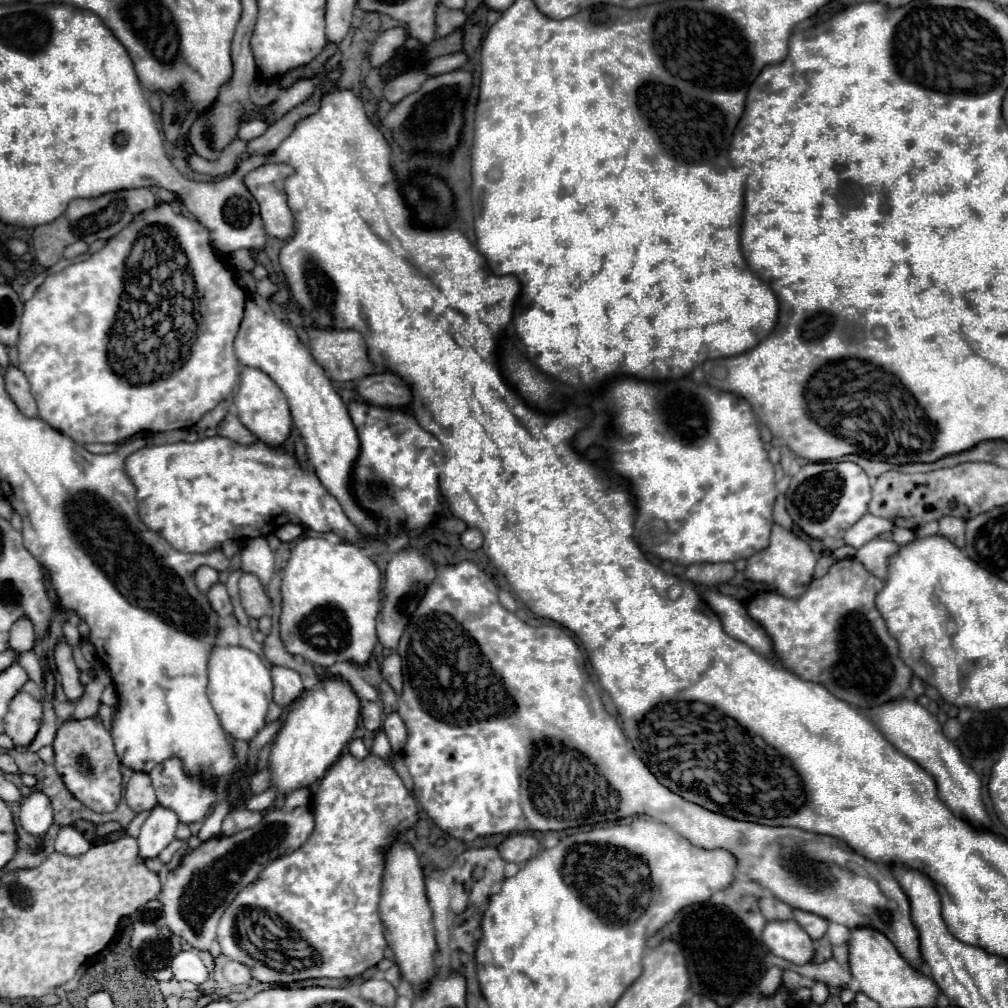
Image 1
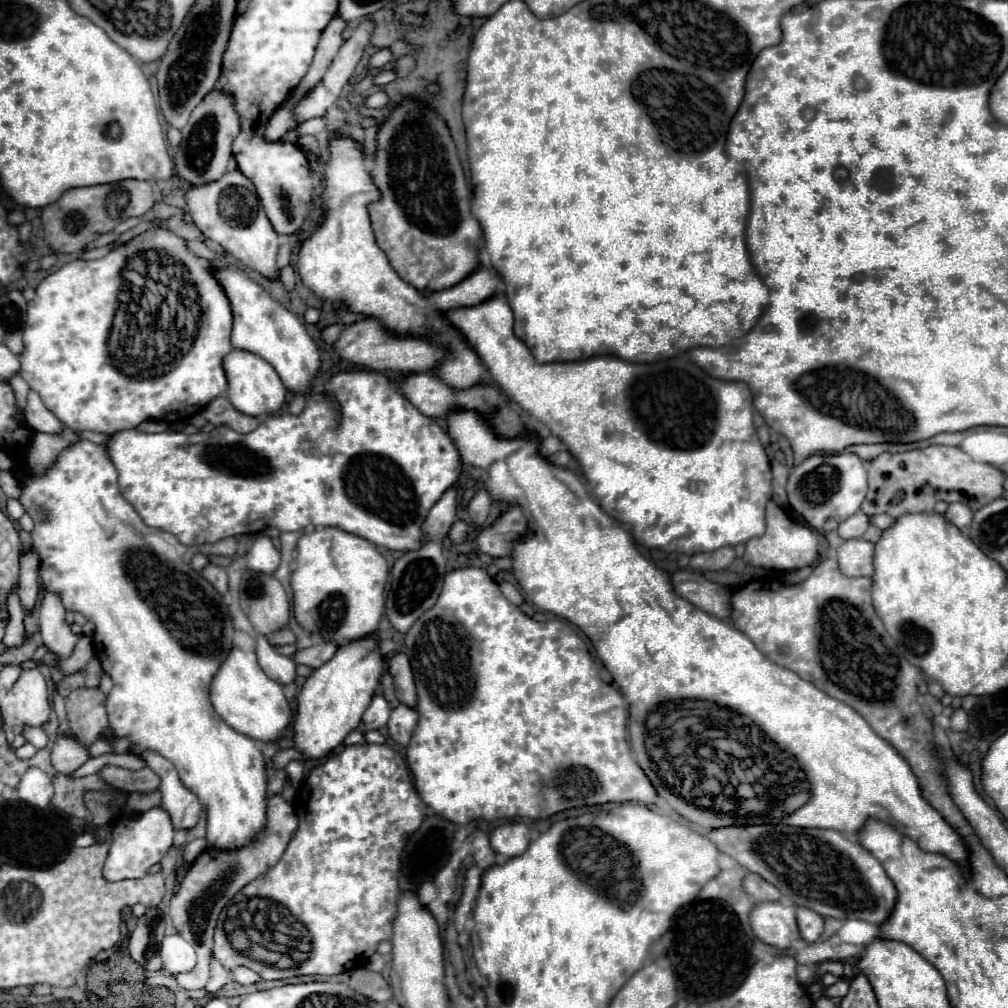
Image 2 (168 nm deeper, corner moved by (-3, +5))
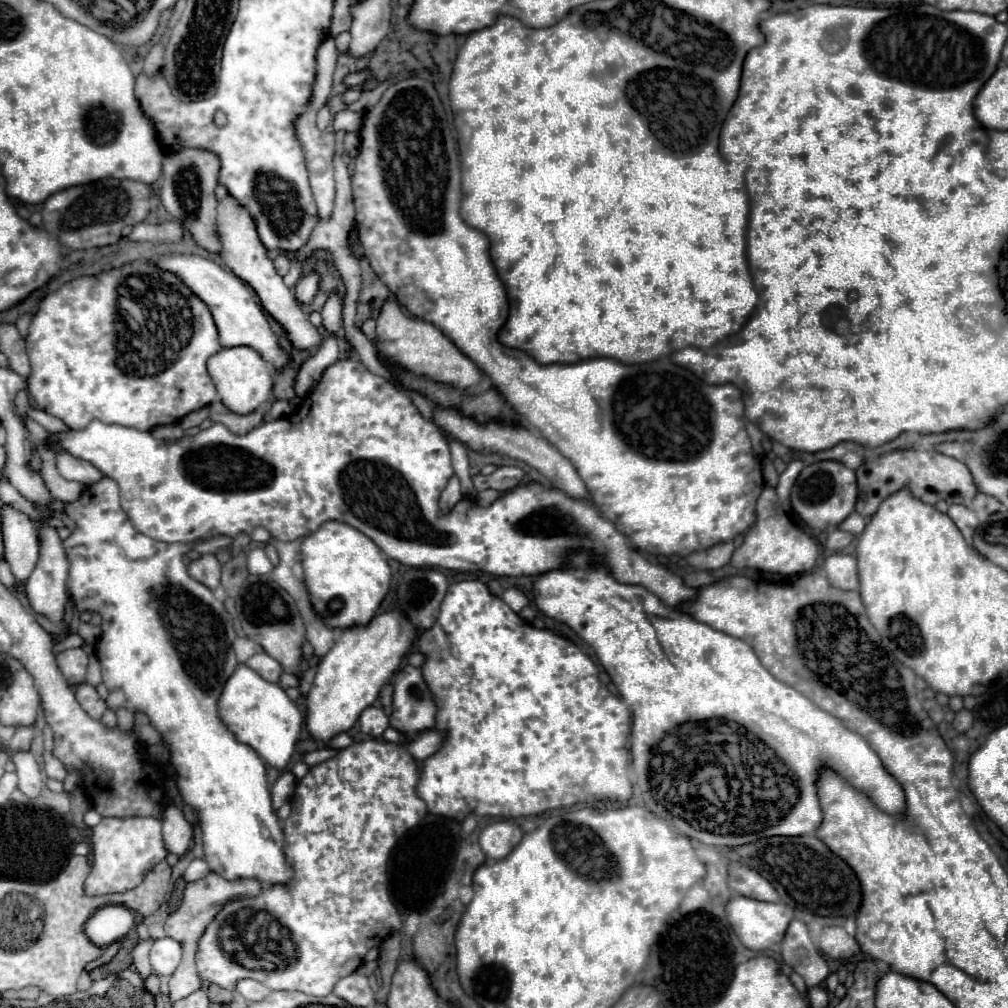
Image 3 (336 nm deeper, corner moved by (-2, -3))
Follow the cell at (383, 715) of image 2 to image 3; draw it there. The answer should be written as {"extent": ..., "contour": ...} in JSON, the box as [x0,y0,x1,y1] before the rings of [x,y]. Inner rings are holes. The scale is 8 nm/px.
{"extent":[358,705,388,739],"contour":[[[374,705],[366,707],[358,721],[360,721],[360,731],[374,739],[378,739],[384,733],[384,729],[388,727],[388,717]]]}

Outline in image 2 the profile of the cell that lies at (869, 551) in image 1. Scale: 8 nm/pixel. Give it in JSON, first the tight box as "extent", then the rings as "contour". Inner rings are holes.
{"extent":[837,539,875,577],"contour":[[[849,539],[837,549],[837,561],[847,577],[871,577],[873,575],[873,551],[875,543],[863,539]]]}

